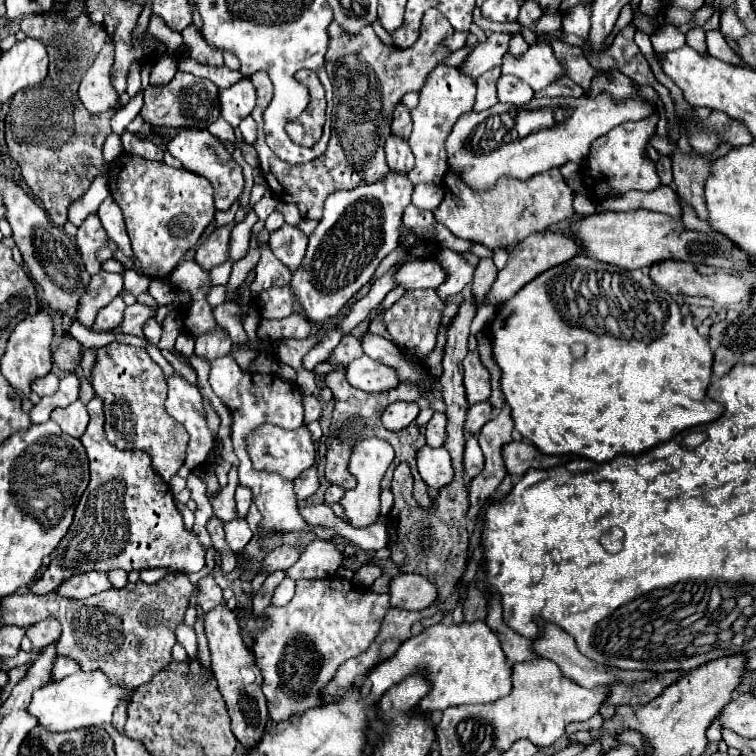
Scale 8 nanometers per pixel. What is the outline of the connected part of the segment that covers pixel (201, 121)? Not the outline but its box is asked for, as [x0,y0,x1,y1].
[141,71,219,129]

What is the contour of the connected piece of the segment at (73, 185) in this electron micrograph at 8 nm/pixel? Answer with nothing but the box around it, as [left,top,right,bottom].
[5,15,113,227]

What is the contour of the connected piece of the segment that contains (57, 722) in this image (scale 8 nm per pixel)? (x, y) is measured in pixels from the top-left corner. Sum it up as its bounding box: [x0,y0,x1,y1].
[27,671,129,733]

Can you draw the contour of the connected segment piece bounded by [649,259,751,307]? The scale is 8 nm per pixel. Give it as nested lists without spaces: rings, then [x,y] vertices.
[[[661,261],[655,263],[653,267],[649,267],[649,277],[653,279],[653,283],[657,287],[661,287],[663,291],[671,293],[671,295],[699,295],[699,297],[709,297],[713,299],[717,305],[721,307],[731,307],[735,303],[741,301],[749,301],[751,299],[751,285],[741,279],[741,277],[733,277],[729,273],[713,273],[713,275],[701,275],[697,271],[693,271],[693,267],[689,263],[683,261]]]

